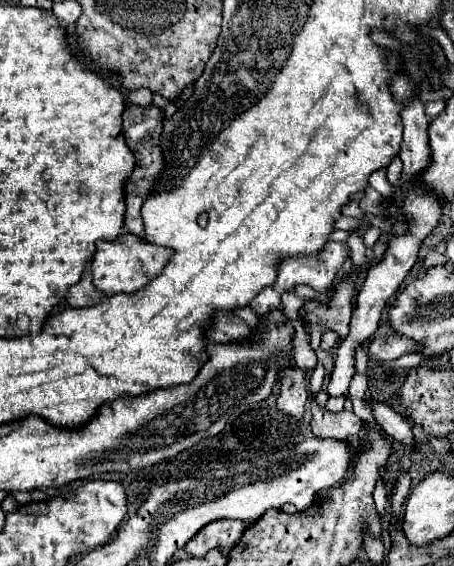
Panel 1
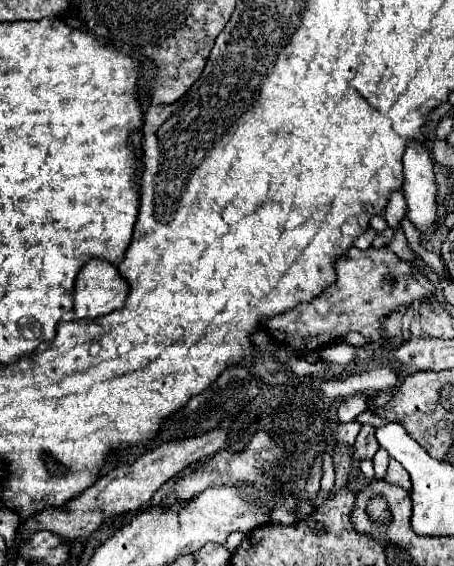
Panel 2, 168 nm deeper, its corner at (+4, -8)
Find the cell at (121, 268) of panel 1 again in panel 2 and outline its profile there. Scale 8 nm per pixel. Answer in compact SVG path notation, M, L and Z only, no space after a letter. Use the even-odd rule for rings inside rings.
M92 258L82 266L76 278L76 318L100 318L112 310L122 310L128 294L128 280L118 268L108 260Z

